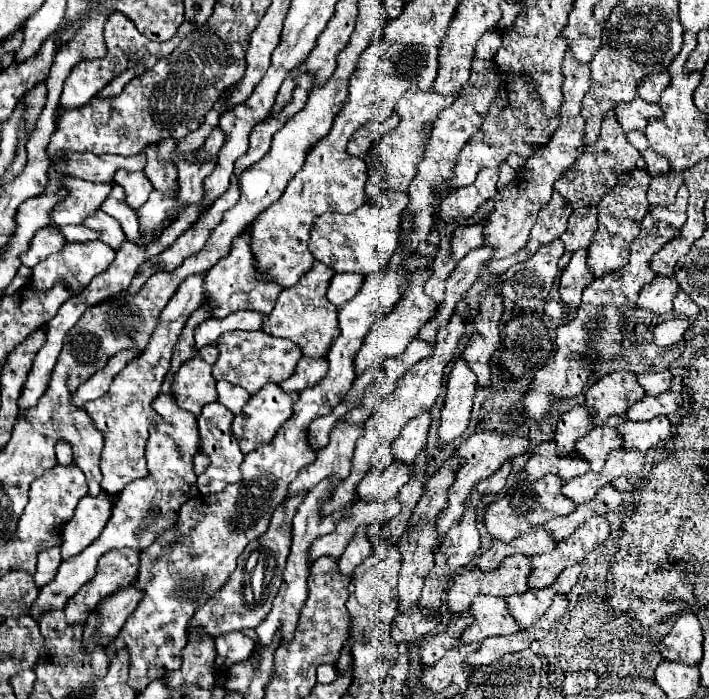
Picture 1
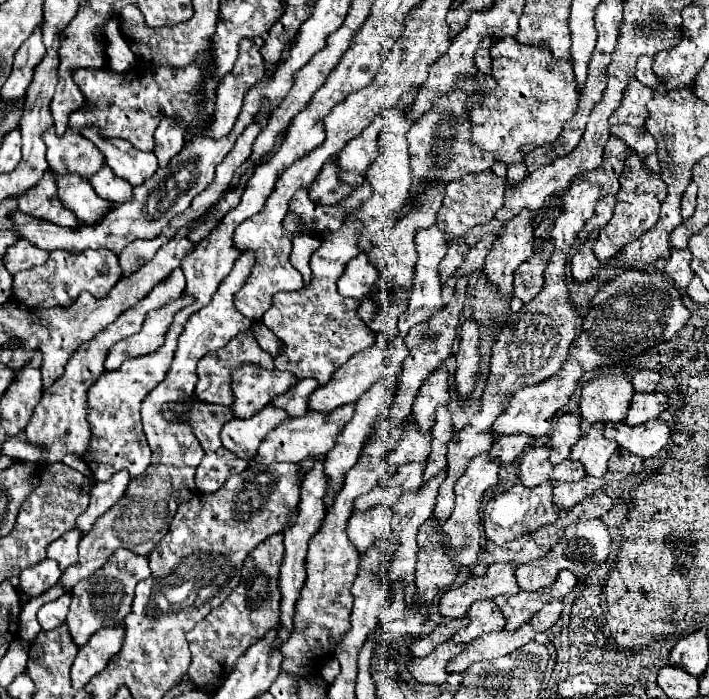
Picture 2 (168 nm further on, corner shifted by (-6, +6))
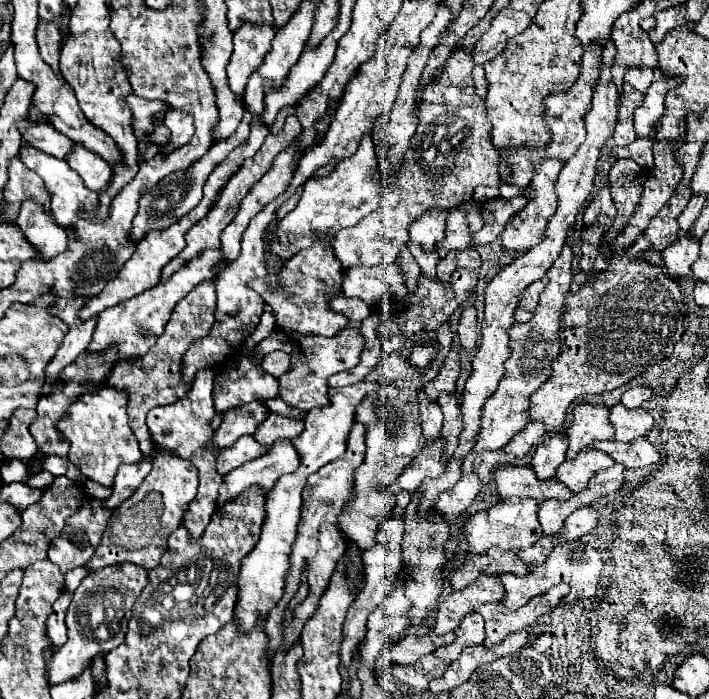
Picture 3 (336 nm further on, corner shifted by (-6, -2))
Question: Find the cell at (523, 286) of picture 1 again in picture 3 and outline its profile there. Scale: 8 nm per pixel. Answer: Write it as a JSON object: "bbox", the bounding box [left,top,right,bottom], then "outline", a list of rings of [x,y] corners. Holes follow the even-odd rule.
{"bbox":[520,276,548,312],"outline":[[[546,276],[540,278],[540,280],[536,280],[534,284],[530,284],[530,288],[526,288],[526,292],[522,294],[522,304],[520,304],[520,308],[534,312],[534,308],[538,306],[538,296],[542,294],[542,290],[544,290],[546,284],[548,284]]]}

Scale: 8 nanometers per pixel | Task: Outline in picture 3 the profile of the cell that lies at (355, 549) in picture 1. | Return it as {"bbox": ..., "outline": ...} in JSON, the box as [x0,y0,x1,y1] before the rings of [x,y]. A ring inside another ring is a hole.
{"bbox":[340,324,452,550],"outline":[[[448,324],[428,334],[420,332],[414,336],[412,352],[408,338],[402,350],[388,354],[364,378],[368,382],[376,380],[380,388],[376,392],[370,392],[370,396],[366,396],[366,400],[362,400],[360,406],[356,408],[356,422],[364,424],[366,428],[366,458],[362,466],[356,470],[354,500],[340,516],[344,532],[348,532],[350,540],[356,540],[360,550],[370,550],[374,546],[382,520],[386,520],[386,516],[390,516],[390,512],[396,508],[396,494],[392,492],[392,486],[396,484],[402,470],[426,446],[426,438],[420,426],[418,390],[424,388],[428,380],[438,374],[442,360],[450,352],[450,344],[452,344],[452,332]]]}

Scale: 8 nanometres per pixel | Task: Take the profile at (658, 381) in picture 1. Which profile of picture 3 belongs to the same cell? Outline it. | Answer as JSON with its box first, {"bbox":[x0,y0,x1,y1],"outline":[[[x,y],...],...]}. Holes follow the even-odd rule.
{"bbox":[622,386,652,410],"outline":[[[646,386],[630,388],[630,390],[626,390],[626,392],[622,394],[622,404],[624,404],[626,408],[630,408],[630,410],[632,410],[632,408],[640,408],[642,402],[650,400],[650,396],[652,396],[652,390],[646,388]]]}

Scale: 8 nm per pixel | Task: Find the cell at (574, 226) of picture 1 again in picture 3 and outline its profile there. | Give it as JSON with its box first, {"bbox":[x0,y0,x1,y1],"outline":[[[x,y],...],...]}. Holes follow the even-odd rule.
{"bbox":[582,186,616,226],"outline":[[[604,186],[600,188],[592,198],[590,198],[590,204],[586,206],[584,214],[582,214],[582,220],[586,226],[590,226],[598,214],[606,214],[606,216],[616,216],[616,208],[614,208],[614,202],[612,202],[612,196],[610,196],[610,186]]]}

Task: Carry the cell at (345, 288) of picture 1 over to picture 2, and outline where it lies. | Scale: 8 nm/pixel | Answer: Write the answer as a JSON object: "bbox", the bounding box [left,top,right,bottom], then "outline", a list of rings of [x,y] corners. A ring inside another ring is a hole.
{"bbox":[338,252,378,298],"outline":[[[360,252],[346,264],[346,270],[338,280],[338,292],[342,296],[358,298],[370,290],[374,280],[378,280],[378,268],[368,262],[368,254]]]}

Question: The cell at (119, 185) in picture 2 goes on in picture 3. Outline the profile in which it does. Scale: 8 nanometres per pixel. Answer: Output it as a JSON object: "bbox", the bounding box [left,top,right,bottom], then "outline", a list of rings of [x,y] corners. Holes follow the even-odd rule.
{"bbox":[66,144,110,192],"outline":[[[74,144],[70,156],[66,156],[66,162],[82,176],[86,186],[94,192],[98,188],[106,188],[106,184],[110,182],[110,164],[82,144]]]}

